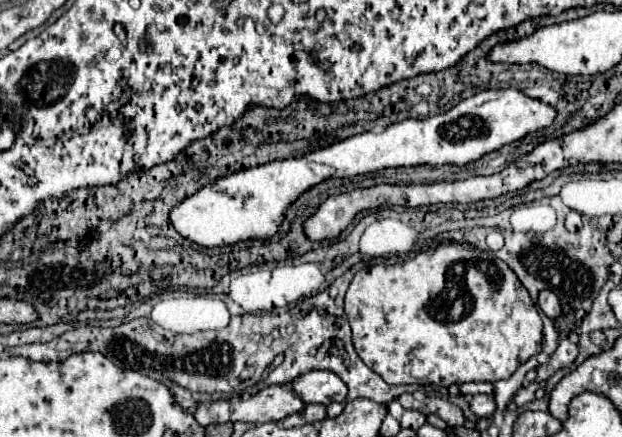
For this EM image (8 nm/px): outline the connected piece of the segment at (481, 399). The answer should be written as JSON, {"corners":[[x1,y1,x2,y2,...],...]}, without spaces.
{"corners":[[477,394,477,396,473,396,473,400,471,400,471,410,473,410,479,418,491,416,491,414,495,412,495,398,493,398,493,394]]}

